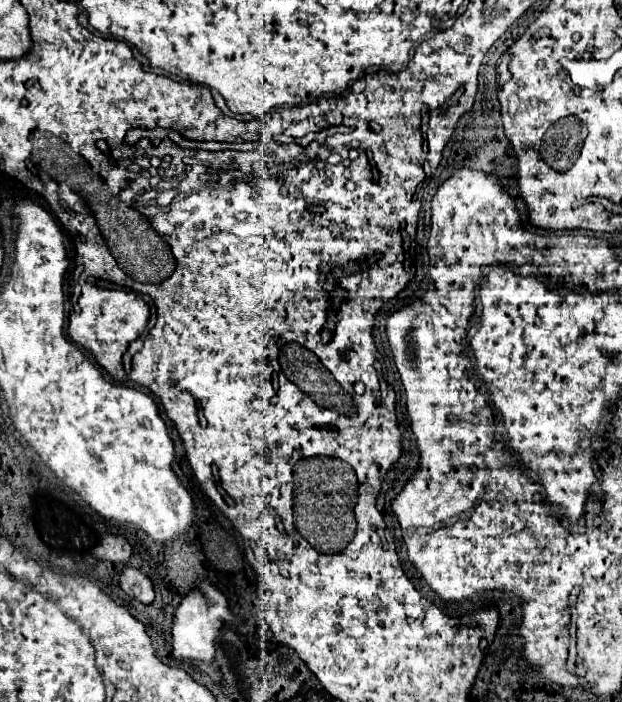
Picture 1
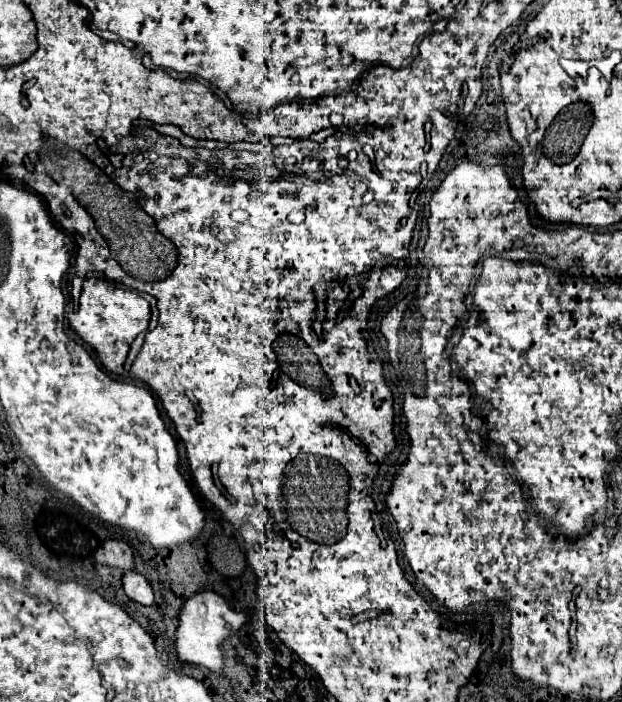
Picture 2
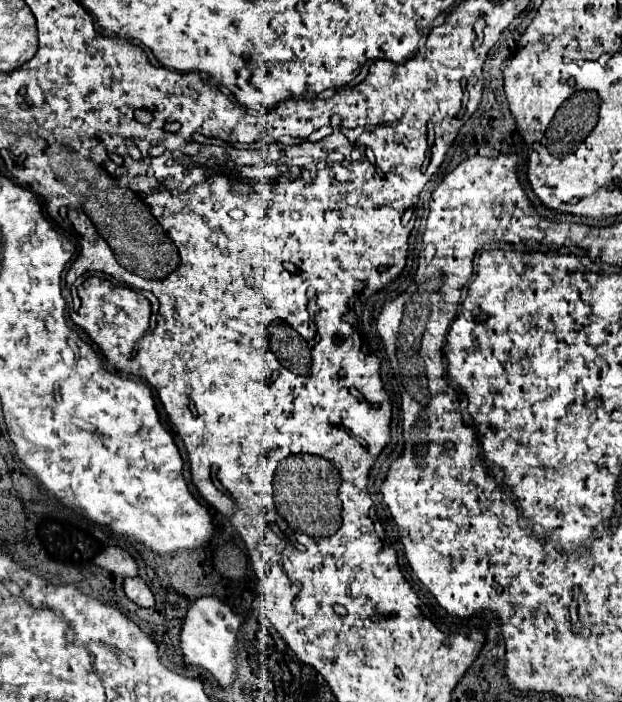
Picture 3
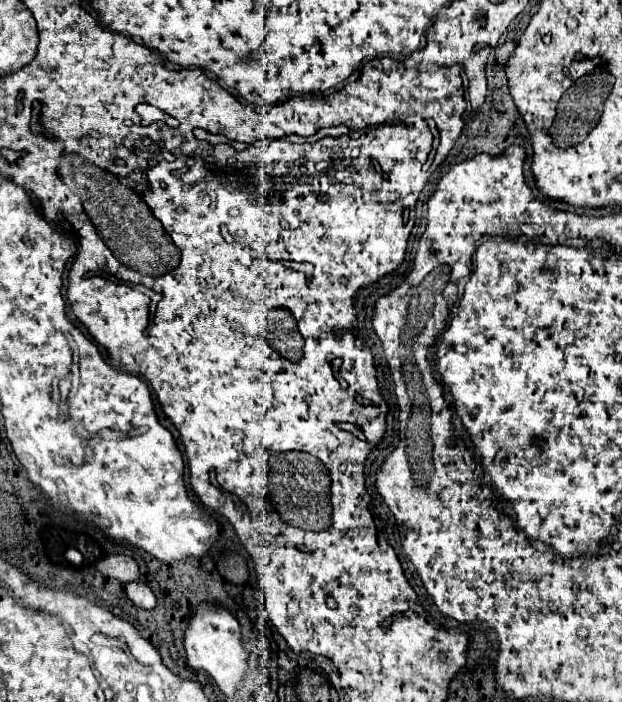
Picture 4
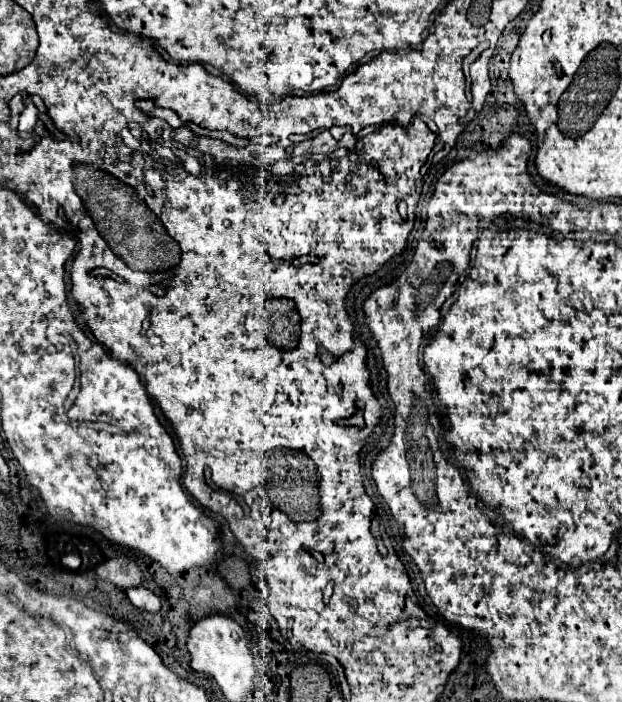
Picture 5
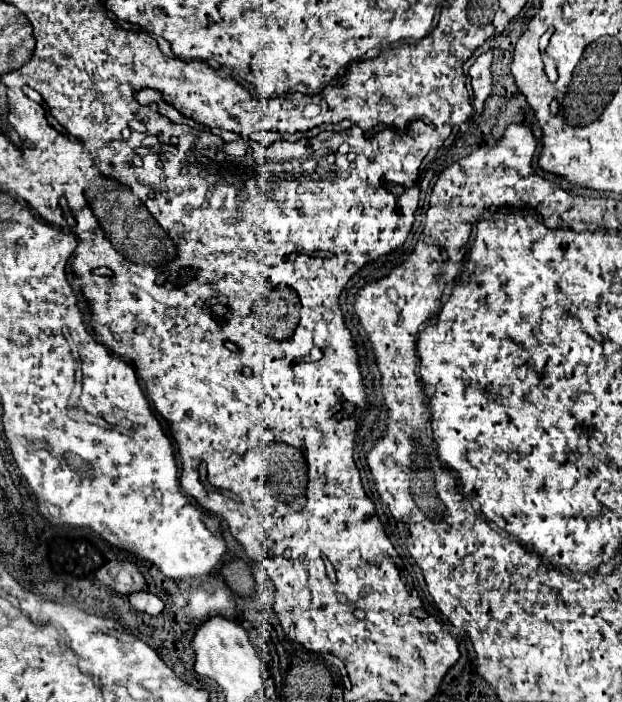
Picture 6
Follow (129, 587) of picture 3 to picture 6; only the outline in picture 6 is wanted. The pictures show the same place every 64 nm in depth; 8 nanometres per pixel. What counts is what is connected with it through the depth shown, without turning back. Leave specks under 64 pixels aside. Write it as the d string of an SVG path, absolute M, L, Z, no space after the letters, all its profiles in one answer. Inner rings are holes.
M134 592L130 598L130 604L138 610L138 612L146 612L150 616L158 616L164 608L164 602L154 596L154 594L148 594L148 592Z

